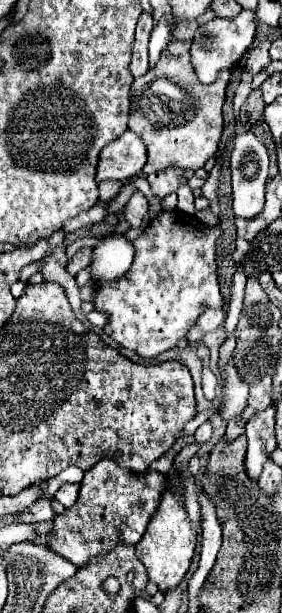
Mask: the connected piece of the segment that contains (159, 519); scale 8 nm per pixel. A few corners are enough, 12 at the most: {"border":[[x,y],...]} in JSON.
{"border":[[165,490],[135,544],[149,582],[175,590],[193,558],[189,514]]}

